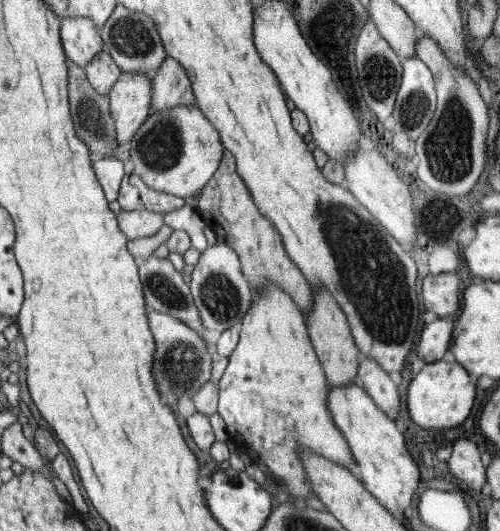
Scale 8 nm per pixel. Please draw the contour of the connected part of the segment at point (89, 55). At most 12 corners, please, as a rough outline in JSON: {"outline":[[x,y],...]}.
{"outline":[[63,16],[69,60],[87,67],[105,48],[86,16]]}

